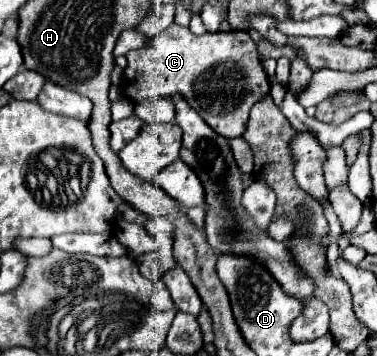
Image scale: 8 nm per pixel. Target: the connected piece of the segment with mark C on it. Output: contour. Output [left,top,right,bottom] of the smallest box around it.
[121,24,269,140]

